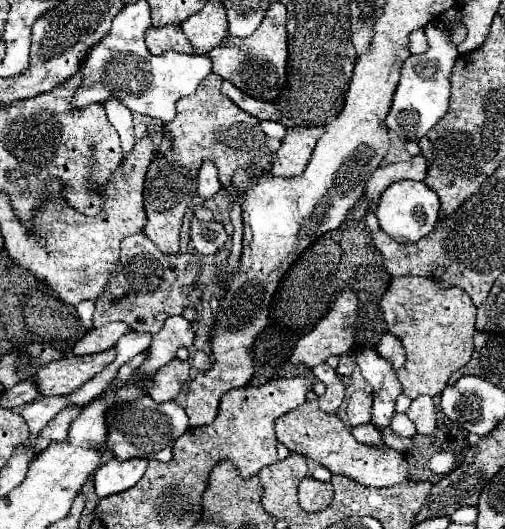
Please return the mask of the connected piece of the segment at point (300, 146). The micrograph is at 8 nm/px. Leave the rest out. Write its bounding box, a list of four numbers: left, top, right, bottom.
[271,127,325,177]

